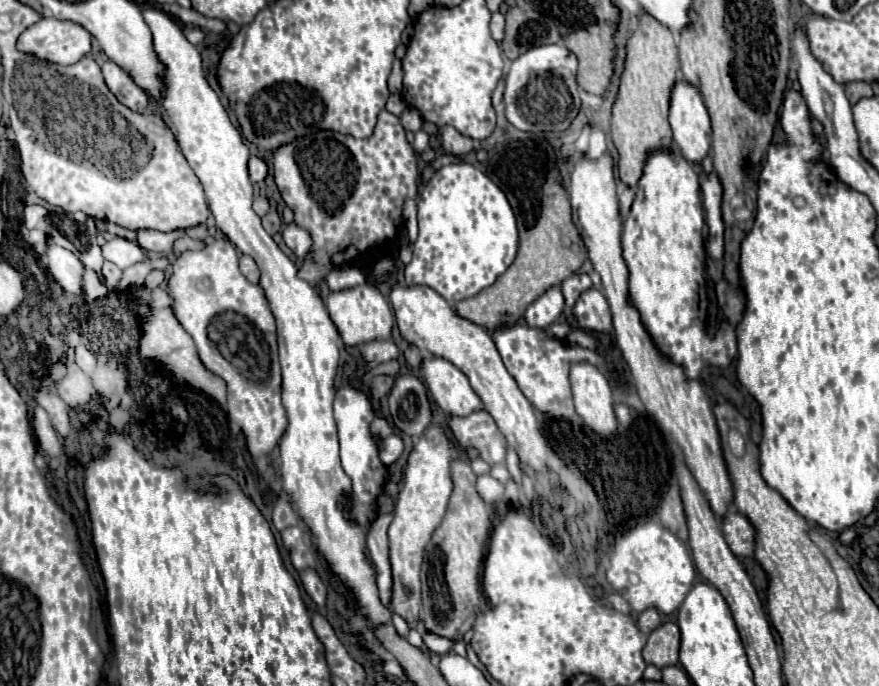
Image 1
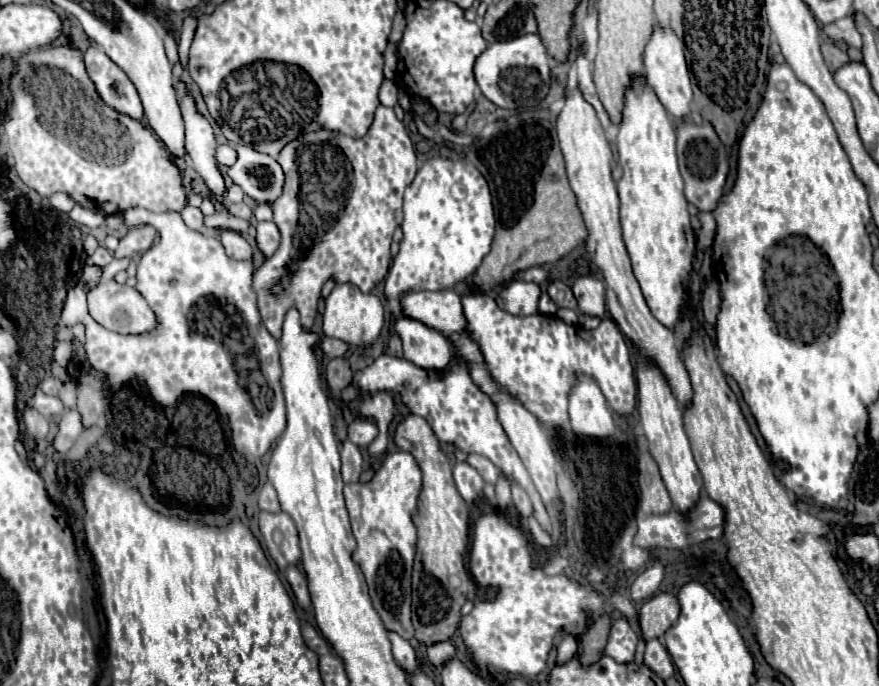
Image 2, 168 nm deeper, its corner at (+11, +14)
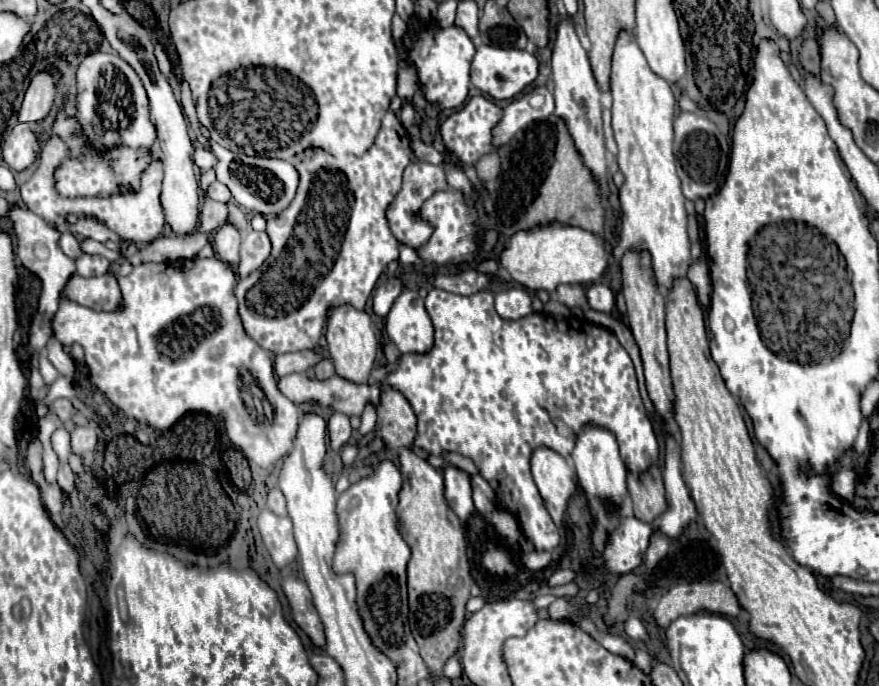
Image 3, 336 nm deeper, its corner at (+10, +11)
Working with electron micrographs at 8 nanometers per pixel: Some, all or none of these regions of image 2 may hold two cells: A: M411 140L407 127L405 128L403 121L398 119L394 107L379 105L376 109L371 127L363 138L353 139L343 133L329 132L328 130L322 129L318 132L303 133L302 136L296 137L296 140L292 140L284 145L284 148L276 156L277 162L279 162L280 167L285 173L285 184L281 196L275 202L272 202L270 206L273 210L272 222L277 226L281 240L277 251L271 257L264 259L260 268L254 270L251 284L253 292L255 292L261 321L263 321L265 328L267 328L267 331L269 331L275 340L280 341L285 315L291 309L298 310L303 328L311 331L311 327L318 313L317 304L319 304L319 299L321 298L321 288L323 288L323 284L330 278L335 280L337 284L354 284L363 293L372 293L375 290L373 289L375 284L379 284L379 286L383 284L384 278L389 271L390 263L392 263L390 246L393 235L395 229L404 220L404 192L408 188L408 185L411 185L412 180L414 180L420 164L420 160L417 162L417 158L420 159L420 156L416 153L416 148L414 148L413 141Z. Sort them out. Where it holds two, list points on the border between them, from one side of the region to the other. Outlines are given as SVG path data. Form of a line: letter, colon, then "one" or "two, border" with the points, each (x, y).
A: one

